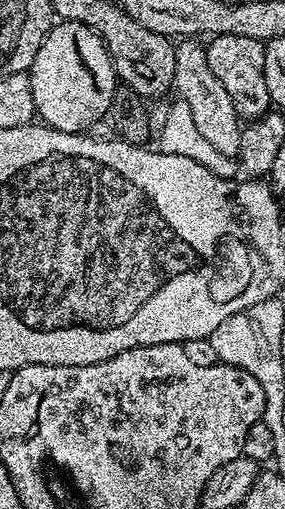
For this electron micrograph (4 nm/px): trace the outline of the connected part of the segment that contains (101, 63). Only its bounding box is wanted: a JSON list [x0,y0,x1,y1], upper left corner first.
[30,21,117,134]

